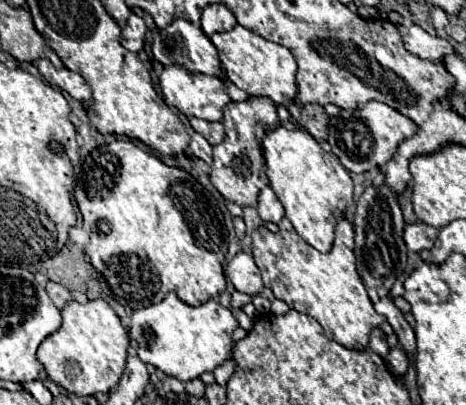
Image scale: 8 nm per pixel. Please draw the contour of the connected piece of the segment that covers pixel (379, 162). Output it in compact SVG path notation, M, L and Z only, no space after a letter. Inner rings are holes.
M367 102L363 108L341 110L337 116L329 118L329 146L337 160L353 174L363 174L373 168L379 168L391 160L401 140L413 136L417 126L381 102Z

